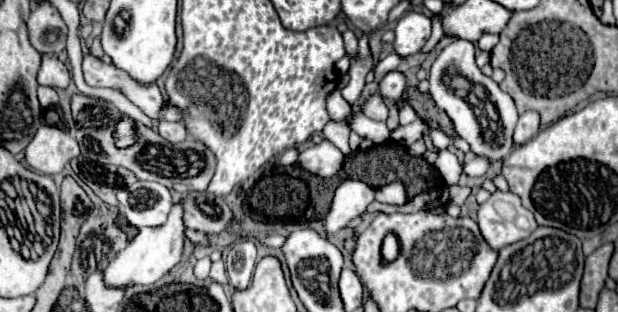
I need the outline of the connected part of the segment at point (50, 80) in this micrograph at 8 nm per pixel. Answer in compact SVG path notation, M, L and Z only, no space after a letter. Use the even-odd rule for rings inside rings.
M42 56L38 84L50 88L66 88L70 84L70 72L56 56Z

